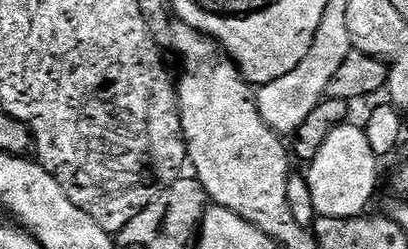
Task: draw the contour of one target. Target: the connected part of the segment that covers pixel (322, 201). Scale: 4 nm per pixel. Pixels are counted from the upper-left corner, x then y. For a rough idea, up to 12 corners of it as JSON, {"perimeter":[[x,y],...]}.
{"perimeter":[[343,123],[306,168],[316,216],[354,219],[379,183],[362,126]]}

